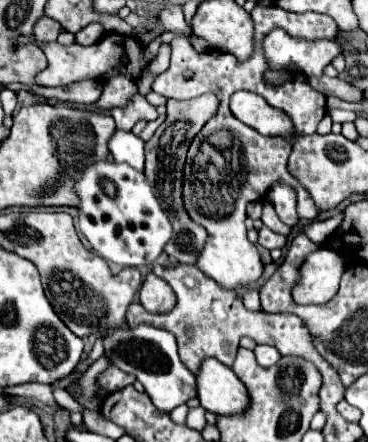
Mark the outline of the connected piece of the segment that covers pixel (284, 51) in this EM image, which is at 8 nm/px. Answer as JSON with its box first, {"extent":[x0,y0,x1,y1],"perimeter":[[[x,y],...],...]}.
{"extent":[264,30,342,76],"perimeter":[[[272,30],[264,38],[264,52],[272,68],[294,66],[306,76],[322,76],[324,68],[338,56],[342,50],[340,42],[334,40],[316,40],[304,42],[288,36],[284,30]]]}

